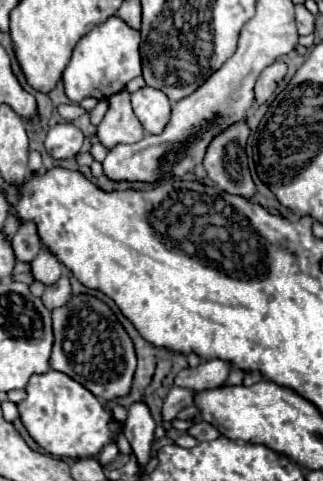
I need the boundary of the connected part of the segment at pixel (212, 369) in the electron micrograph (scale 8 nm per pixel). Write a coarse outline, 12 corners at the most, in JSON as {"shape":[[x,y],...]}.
{"shape":[[219,358],[181,370],[175,386],[193,392],[227,380],[233,364]]}

